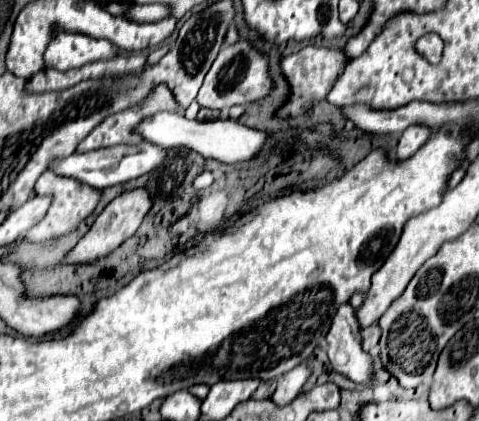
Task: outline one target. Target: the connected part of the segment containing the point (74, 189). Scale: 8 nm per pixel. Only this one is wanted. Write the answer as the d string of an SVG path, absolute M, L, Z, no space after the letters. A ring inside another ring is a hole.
M42 173L34 185L34 193L36 195L50 195L52 203L50 209L46 211L46 215L42 217L42 221L38 221L26 235L24 241L28 243L44 243L50 239L60 239L72 231L76 231L76 227L94 213L100 197L104 191L100 189L90 189L90 185L82 185L80 181L74 181L70 177L54 177L54 173Z

